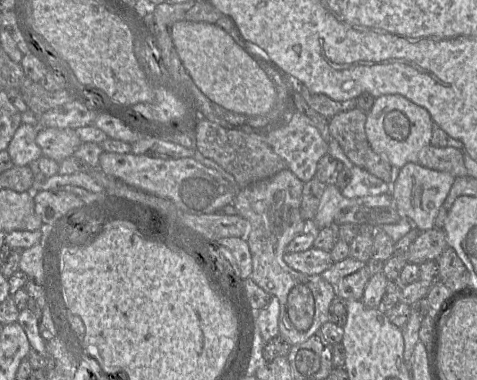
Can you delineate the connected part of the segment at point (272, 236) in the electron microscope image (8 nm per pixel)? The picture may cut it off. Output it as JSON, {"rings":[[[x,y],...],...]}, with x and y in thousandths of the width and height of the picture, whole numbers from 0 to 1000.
{"rings":[[[600,442],[568,468],[503,497],[484,534],[497,553],[497,566],[524,587],[524,611],[518,618],[528,676],[524,732],[566,779],[583,784],[585,879],[610,911],[644,897],[690,845],[690,808],[704,787],[696,750],[673,724],[625,716],[608,705],[593,682],[602,645],[648,603],[648,587],[629,563],[635,487],[637,482]]]}

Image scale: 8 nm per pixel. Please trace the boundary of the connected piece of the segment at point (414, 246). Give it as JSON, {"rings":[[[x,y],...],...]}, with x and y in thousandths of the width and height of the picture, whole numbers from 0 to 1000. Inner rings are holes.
{"rings":[[[910,597],[881,613],[860,645],[851,666],[851,682],[855,692],[883,697],[899,684],[916,684],[937,650],[941,647],[933,608]]]}

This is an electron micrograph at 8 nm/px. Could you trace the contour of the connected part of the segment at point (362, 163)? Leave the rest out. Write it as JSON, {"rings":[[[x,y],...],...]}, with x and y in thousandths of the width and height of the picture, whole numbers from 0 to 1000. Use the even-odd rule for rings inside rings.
{"rings":[[[753,284],[713,295],[690,313],[692,353],[740,432],[824,484],[836,445],[778,389],[765,342],[767,308]]]}

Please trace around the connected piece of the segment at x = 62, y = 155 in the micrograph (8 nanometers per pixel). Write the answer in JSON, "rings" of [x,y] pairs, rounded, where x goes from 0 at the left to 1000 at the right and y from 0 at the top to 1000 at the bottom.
{"rings":[[[84,337],[75,376],[86,389],[88,408],[126,429],[151,411],[172,371],[151,337]]]}

